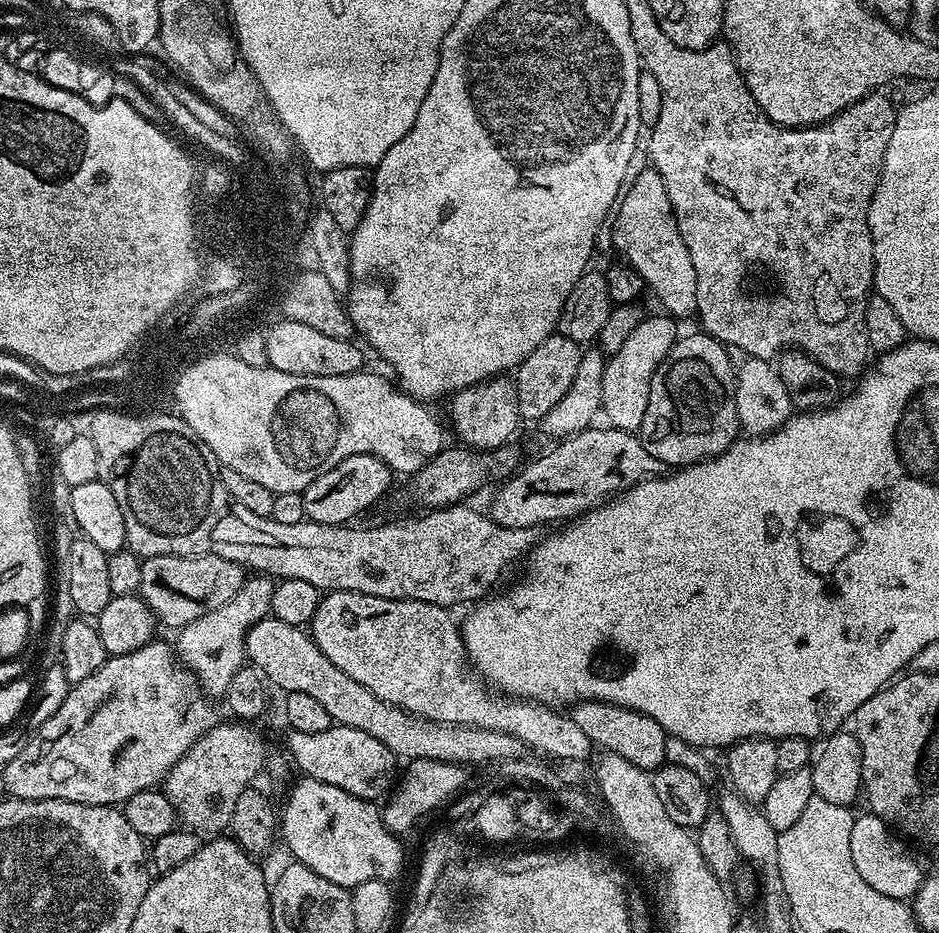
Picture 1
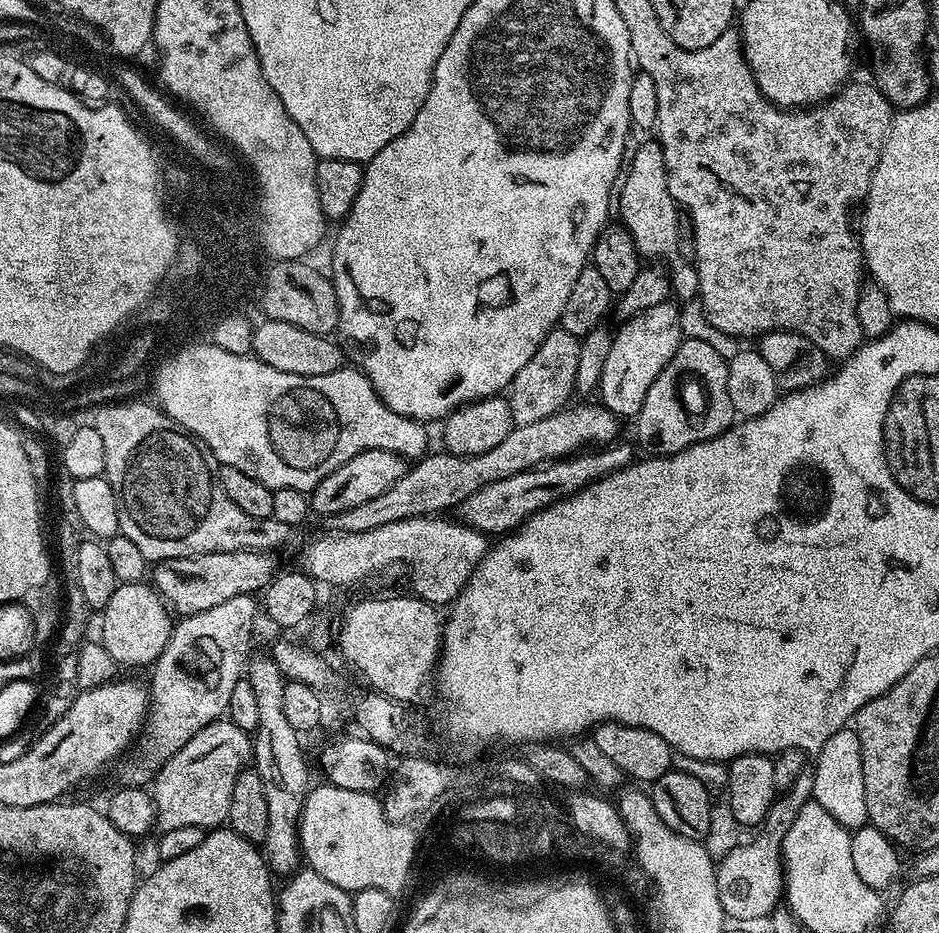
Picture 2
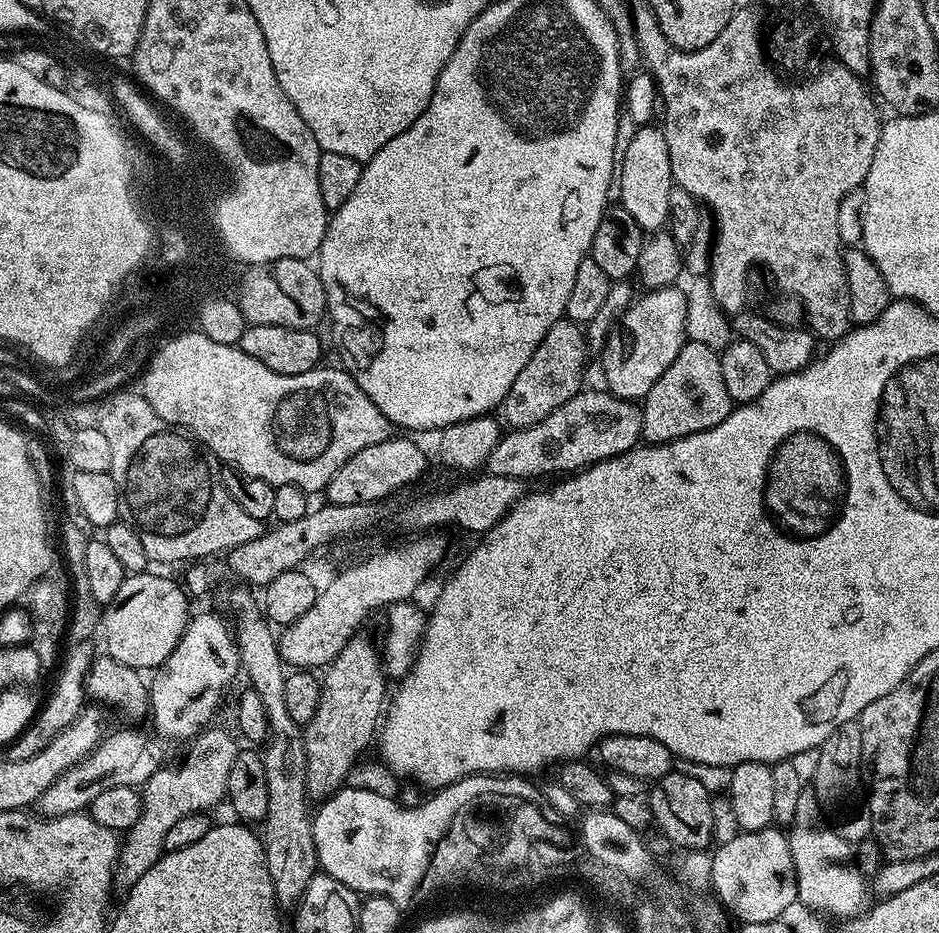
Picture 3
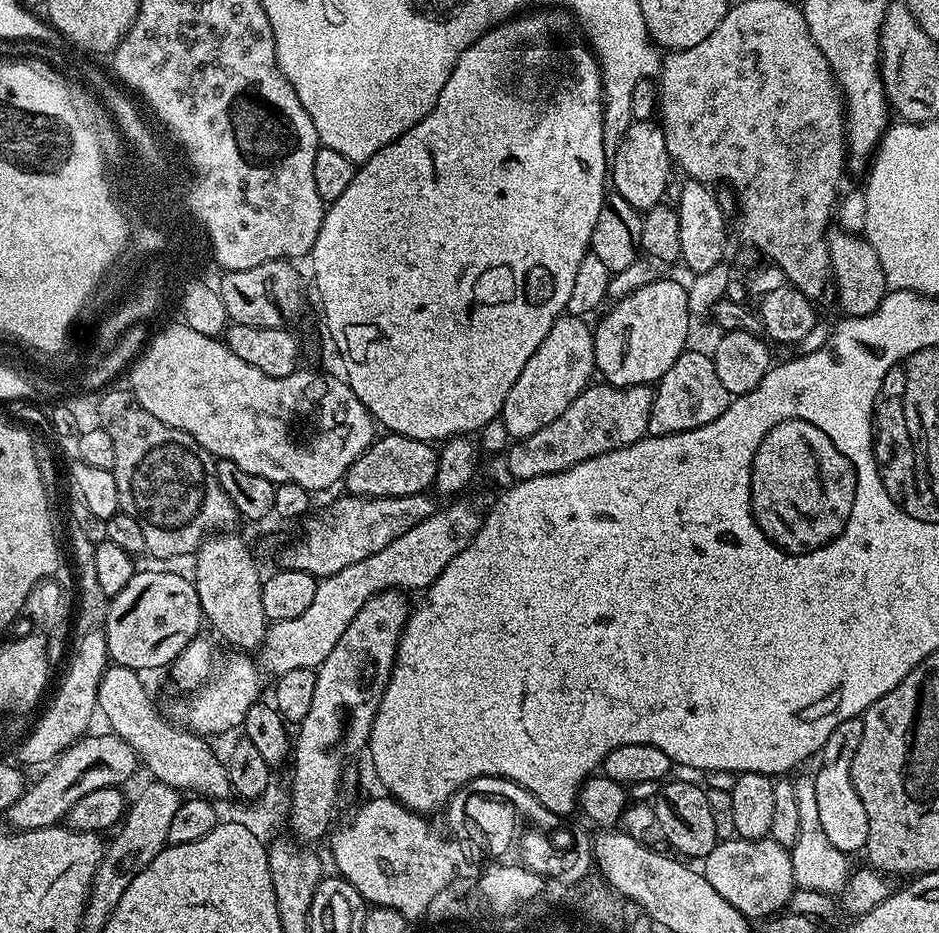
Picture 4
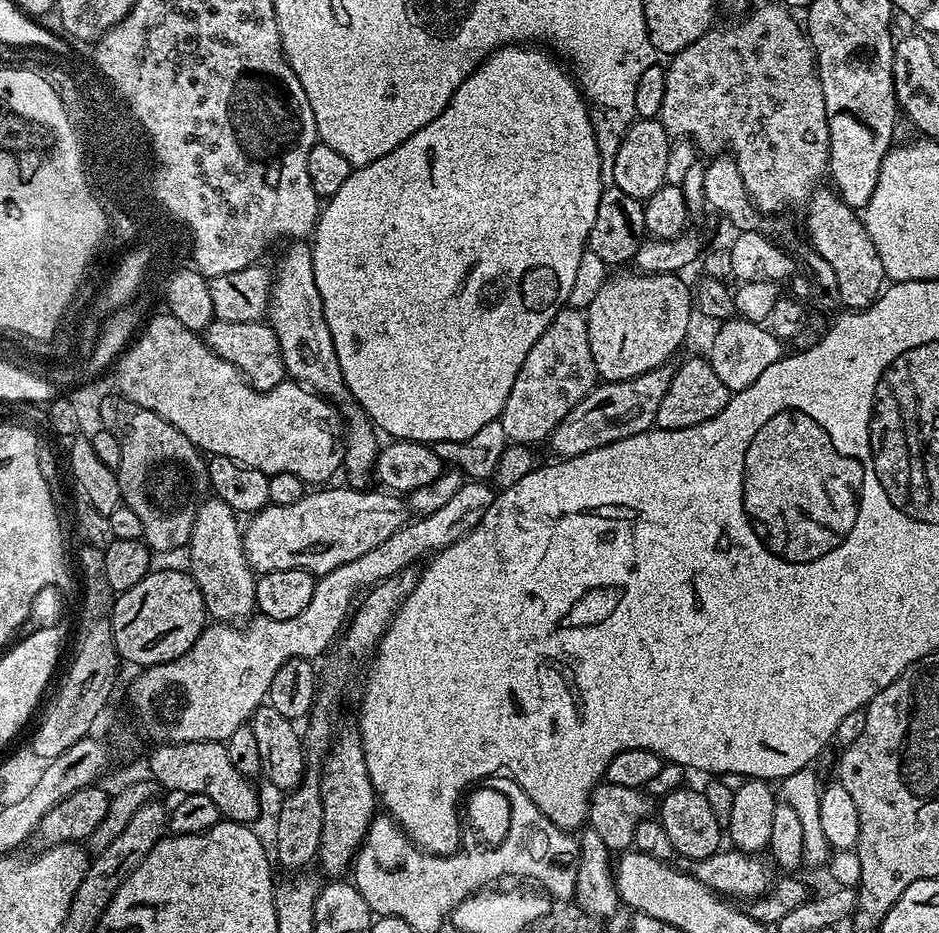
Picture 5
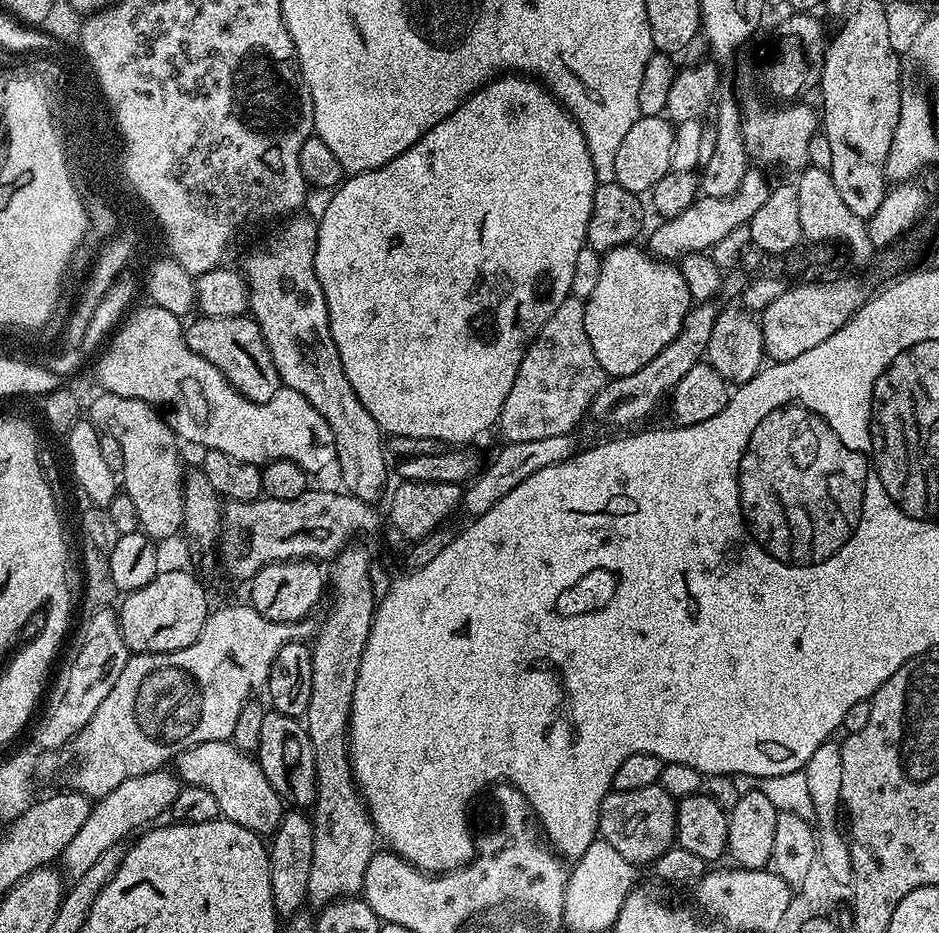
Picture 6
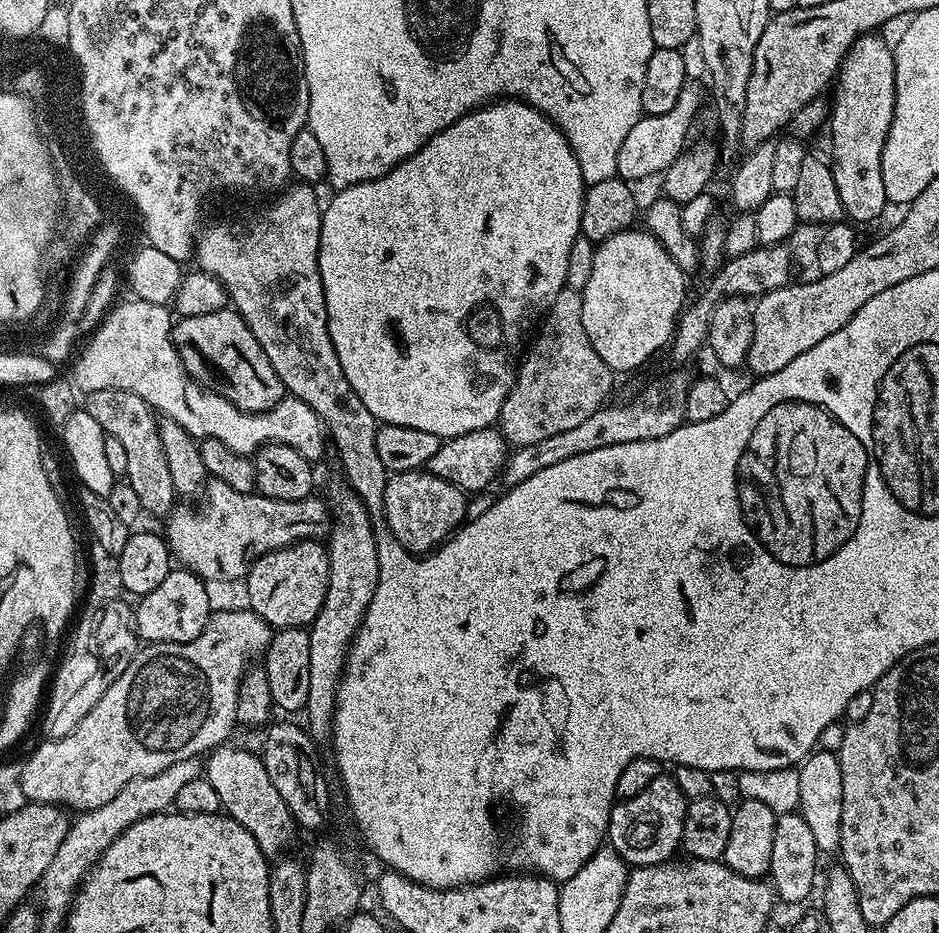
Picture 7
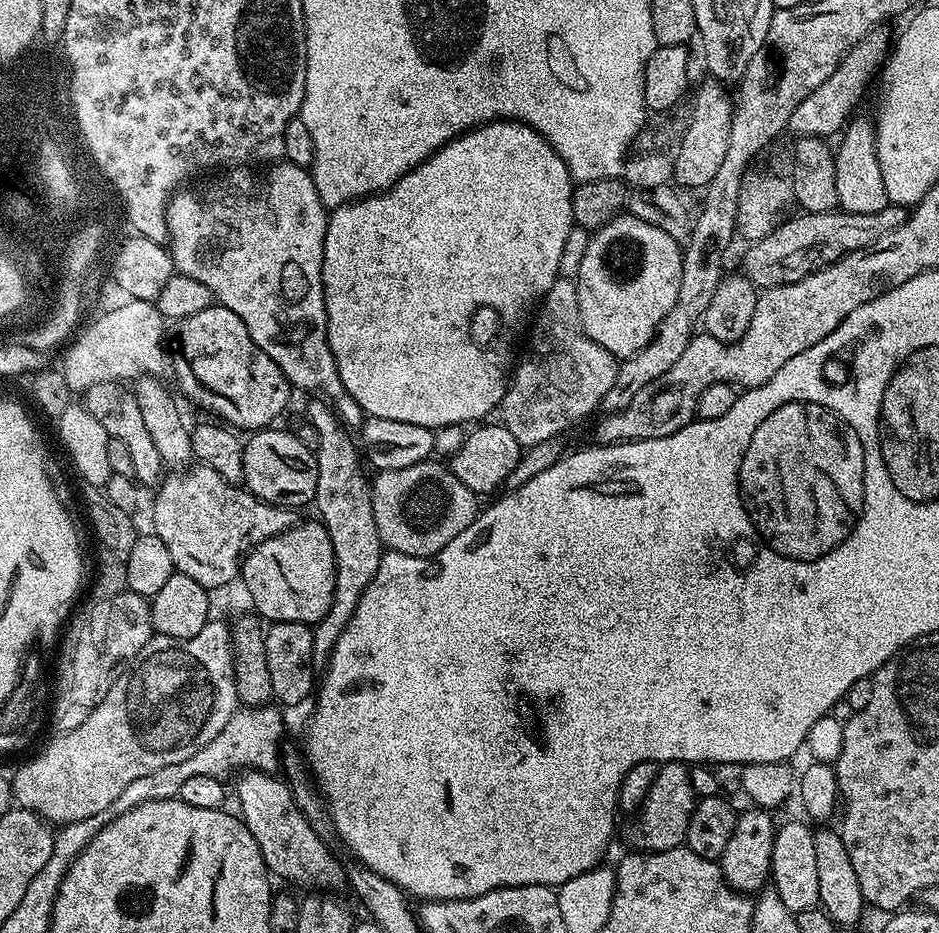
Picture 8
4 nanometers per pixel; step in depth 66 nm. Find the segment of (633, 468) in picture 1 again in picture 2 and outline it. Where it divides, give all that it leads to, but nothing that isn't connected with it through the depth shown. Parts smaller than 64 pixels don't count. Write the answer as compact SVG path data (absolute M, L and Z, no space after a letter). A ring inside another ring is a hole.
M613 442L595 450L585 450L574 456L566 456L562 460L551 460L549 464L541 464L539 468L513 474L511 478L502 478L502 482L490 482L490 486L474 490L470 498L462 501L454 510L455 515L460 523L484 533L489 538L499 538L520 527L525 520L529 520L534 513L540 512L546 506L564 500L567 496L573 496L586 485L593 484L595 480L600 480L633 463L633 445L620 443Z

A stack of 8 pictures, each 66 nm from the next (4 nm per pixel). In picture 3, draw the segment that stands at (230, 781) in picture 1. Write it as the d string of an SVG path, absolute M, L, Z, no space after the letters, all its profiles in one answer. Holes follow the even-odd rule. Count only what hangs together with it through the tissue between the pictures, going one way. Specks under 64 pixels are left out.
M216 727L201 731L191 741L192 749L185 754L184 761L177 768L162 767L142 785L140 817L132 828L123 833L120 853L112 870L112 879L117 889L132 888L134 882L138 882L138 878L150 870L152 863L160 859L164 852L166 830L170 830L174 822L186 818L186 814L191 812L211 813L211 808L227 797L230 766L234 766L238 751L237 737Z

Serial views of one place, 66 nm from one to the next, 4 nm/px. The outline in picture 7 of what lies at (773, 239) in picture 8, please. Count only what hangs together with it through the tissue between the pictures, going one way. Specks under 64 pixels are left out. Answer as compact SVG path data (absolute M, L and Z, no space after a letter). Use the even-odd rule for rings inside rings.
M800 222L788 237L776 244L757 246L741 256L728 256L724 263L711 273L712 281L704 293L693 304L691 301L680 313L680 319L676 322L676 330L670 341L670 353L672 352L672 360L676 363L673 365L684 366L700 347L703 349L707 345L710 318L714 318L714 310L723 300L729 300L731 296L762 297L779 288L814 282L826 274L834 274L834 270L842 270L842 266L850 262L850 258L854 258L858 251L855 230L857 231L848 222L838 224Z

